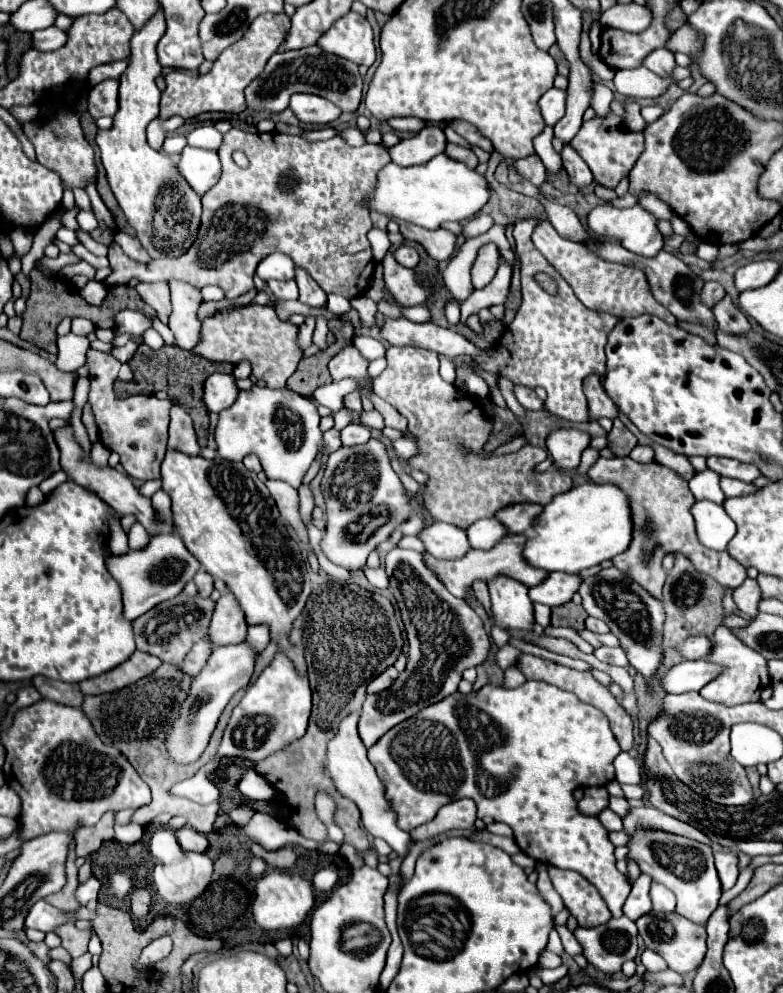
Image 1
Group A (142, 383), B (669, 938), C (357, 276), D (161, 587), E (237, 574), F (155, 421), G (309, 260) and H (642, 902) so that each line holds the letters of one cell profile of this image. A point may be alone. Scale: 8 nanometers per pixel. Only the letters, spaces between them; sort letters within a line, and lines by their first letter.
A
B
C G
D
E
F
H

